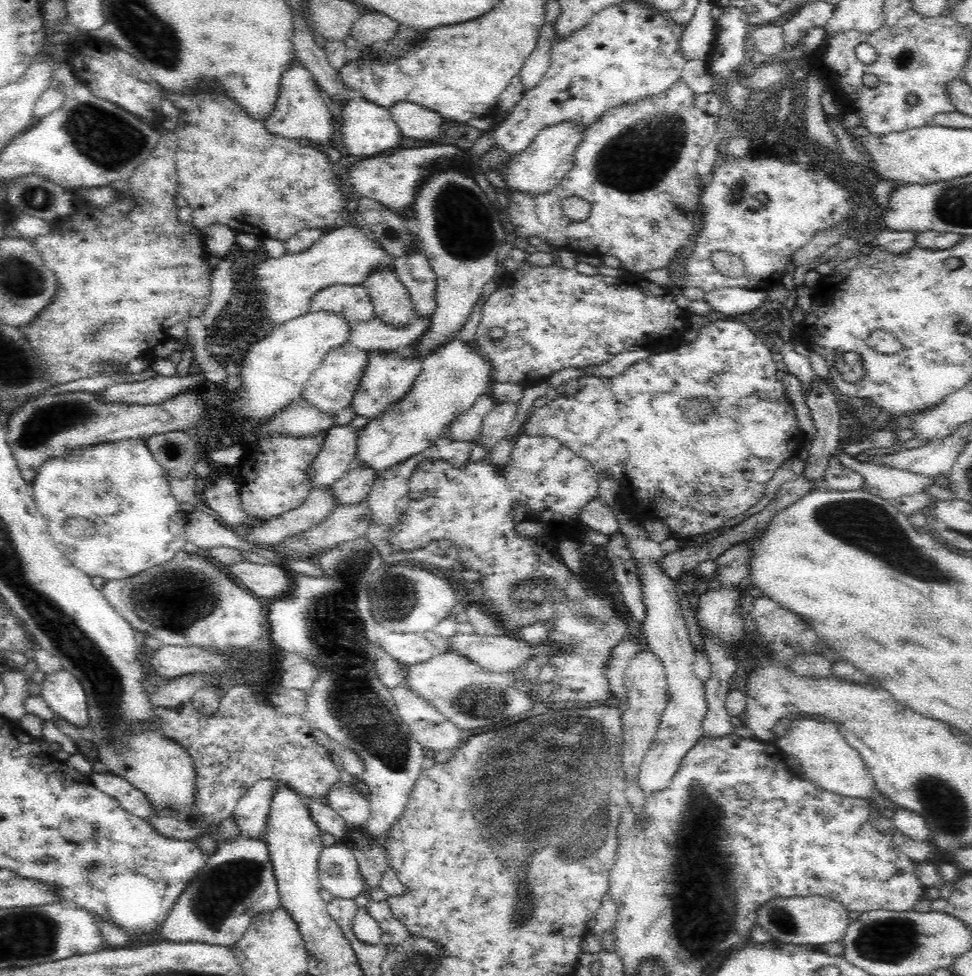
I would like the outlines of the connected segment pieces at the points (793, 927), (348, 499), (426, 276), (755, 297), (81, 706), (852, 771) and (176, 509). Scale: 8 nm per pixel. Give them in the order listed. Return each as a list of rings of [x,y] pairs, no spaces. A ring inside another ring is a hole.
[[[798,896],[768,900],[757,912],[757,924],[773,938],[795,945],[823,945],[842,940],[854,916],[836,900],[826,896]]]
[[[355,465],[344,479],[338,480],[332,485],[336,506],[358,504],[358,502],[367,500],[377,477],[378,472],[373,468]]]
[[[423,251],[401,254],[390,259],[400,282],[408,289],[416,316],[432,316],[436,310],[436,273]]]
[[[746,287],[718,288],[705,294],[712,311],[722,314],[746,314],[760,308],[768,296],[767,289],[749,289]]]
[[[62,669],[46,675],[40,694],[58,718],[75,727],[89,724],[86,691],[74,673]]]
[[[800,718],[791,721],[789,729],[780,737],[775,737],[773,743],[782,748],[786,754],[796,756],[804,776],[818,784],[824,790],[852,796],[854,798],[867,799],[874,788],[874,780],[864,762],[863,758],[846,742],[846,737],[838,732],[838,726],[834,722],[820,722],[812,718]]]
[[[144,437],[118,444],[76,447],[61,457],[46,460],[37,473],[31,486],[32,495],[38,510],[49,522],[49,533],[54,544],[75,567],[90,576],[124,580],[136,576],[136,572],[170,562],[186,544],[186,513],[181,511],[178,500],[172,495],[168,472],[154,459]],[[72,518],[76,518],[78,524],[72,524]]]

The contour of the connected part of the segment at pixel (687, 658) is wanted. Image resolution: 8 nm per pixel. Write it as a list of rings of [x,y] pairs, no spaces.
[[[619,501],[612,509],[615,512],[615,517],[619,524],[619,532],[626,537],[627,545],[634,557],[637,573],[641,580],[643,601],[646,605],[646,618],[643,621],[644,628],[642,628],[642,630],[644,630],[648,648],[650,651],[656,653],[656,656],[662,661],[662,665],[666,667],[666,681],[668,681],[668,706],[666,706],[666,710],[664,710],[664,714],[662,714],[662,718],[660,718],[660,724],[658,724],[654,742],[652,742],[650,750],[646,753],[644,760],[642,760],[640,772],[636,779],[638,783],[640,783],[642,791],[644,791],[644,796],[646,796],[651,792],[664,790],[671,783],[673,776],[680,766],[680,762],[682,762],[682,758],[686,756],[686,752],[688,752],[702,736],[705,736],[702,722],[708,710],[708,703],[706,702],[704,694],[704,683],[694,672],[695,651],[692,640],[690,640],[690,634],[688,633],[688,626],[686,626],[688,614],[684,612],[686,603],[684,601],[684,594],[681,590],[682,585],[677,583],[676,580],[668,577],[668,574],[662,571],[662,565],[660,565],[660,560],[662,560],[666,554],[670,554],[670,552],[674,552],[681,548],[683,542],[677,540],[674,536],[669,538],[665,544],[654,542],[647,535],[643,523],[640,522],[640,520],[633,518],[630,507],[624,507]]]

